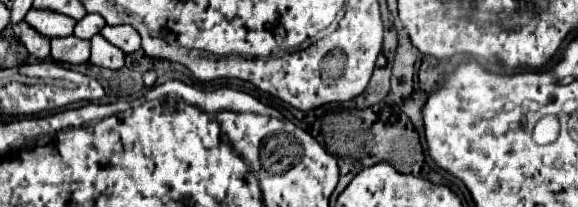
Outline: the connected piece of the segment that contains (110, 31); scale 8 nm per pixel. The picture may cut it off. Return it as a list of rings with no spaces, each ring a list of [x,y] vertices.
[[[105,26],[101,36],[105,36],[105,40],[117,46],[123,54],[133,54],[141,48],[141,38],[133,26]]]

